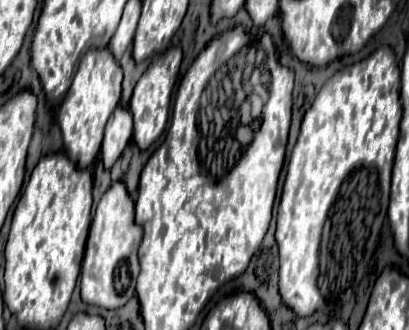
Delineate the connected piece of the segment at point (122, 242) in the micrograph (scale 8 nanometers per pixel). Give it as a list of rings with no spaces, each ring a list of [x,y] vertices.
[[[113,182],[105,194],[101,196],[95,216],[91,220],[91,228],[89,228],[89,238],[87,238],[87,246],[85,246],[85,256],[83,256],[83,264],[81,264],[81,300],[93,306],[101,306],[101,308],[119,308],[123,306],[133,294],[125,294],[125,292],[117,292],[115,284],[113,284],[113,272],[115,266],[123,260],[127,260],[131,256],[131,250],[135,246],[137,240],[141,240],[141,228],[135,224],[135,210],[133,210],[133,200],[125,188],[123,182]]]

